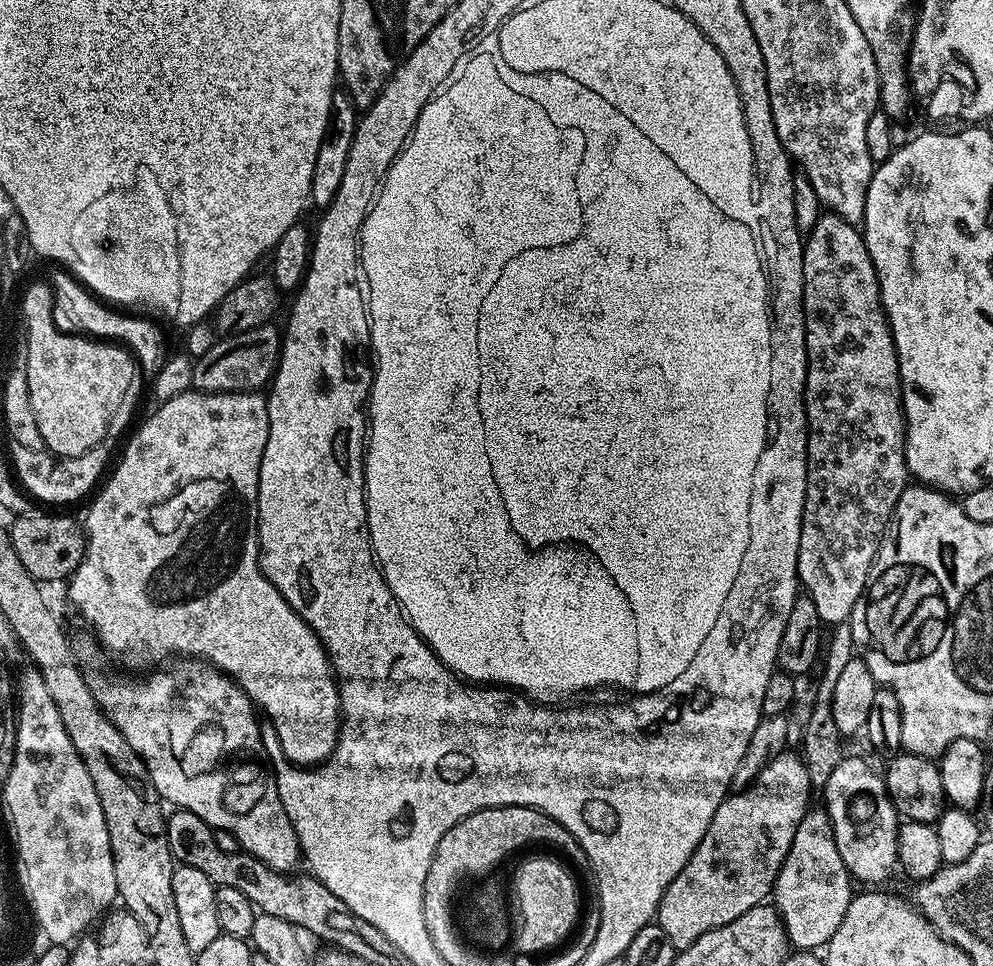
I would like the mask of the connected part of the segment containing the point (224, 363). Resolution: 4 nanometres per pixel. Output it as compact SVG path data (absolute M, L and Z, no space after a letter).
M267 323L237 336L217 339L216 344L194 363L192 388L198 392L254 392L271 381L280 359L282 336Z

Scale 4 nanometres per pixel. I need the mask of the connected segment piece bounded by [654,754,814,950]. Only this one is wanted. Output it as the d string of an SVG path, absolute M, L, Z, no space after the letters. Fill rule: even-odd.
M781 754L769 761L760 772L755 783L744 791L729 795L718 806L702 842L690 854L686 866L666 886L656 911L655 923L666 930L666 938L679 950L688 948L702 934L714 930L718 926L726 926L726 922L734 922L746 910L765 903L773 895L776 879L780 873L782 862L790 850L790 842L794 842L794 830L798 830L798 822L808 813L814 789L807 773L807 766L799 755Z

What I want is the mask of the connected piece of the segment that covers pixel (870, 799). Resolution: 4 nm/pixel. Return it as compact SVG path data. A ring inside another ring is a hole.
M844 756L834 768L830 779L822 789L824 808L831 818L834 830L834 842L838 842L838 854L842 854L842 862L853 881L864 883L864 886L880 886L897 867L896 851L898 850L898 828L900 815L893 805L885 786L883 777L874 772L864 759L858 756Z

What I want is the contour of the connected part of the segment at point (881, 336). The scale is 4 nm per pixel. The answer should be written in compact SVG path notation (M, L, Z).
M821 214L812 232L804 240L804 329L806 330L806 354L808 355L808 373L804 383L804 409L808 419L808 477L806 478L806 498L800 527L800 545L796 575L803 591L818 606L818 618L825 625L833 626L847 621L852 614L852 607L864 592L868 584L868 575L876 560L876 551L884 539L892 522L892 513L896 511L898 498L905 490L909 479L908 463L904 461L904 402L900 399L900 371L892 331L884 315L880 301L880 280L876 277L874 262L864 245L861 229L848 224L835 214Z

